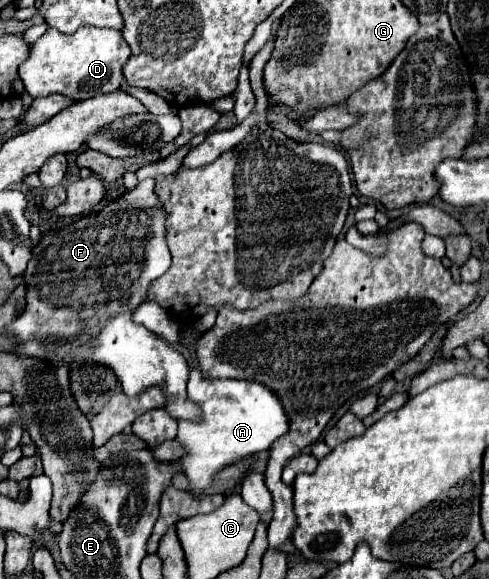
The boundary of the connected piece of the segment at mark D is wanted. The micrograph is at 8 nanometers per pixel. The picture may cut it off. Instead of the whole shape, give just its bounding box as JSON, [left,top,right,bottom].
[19,27,131,101]

